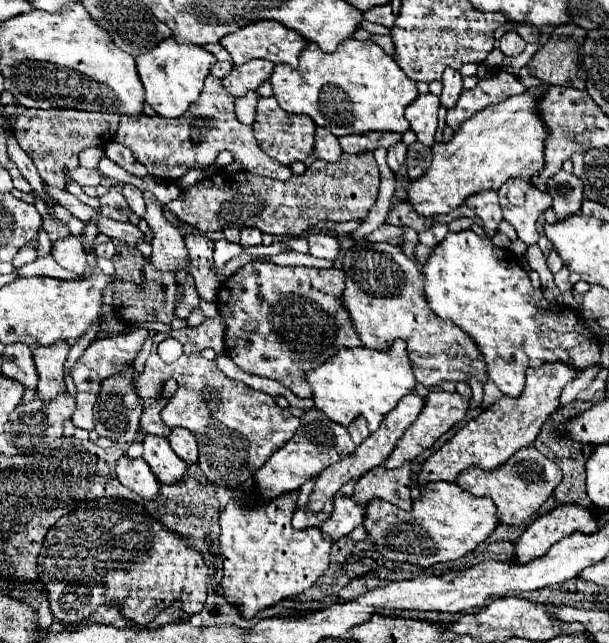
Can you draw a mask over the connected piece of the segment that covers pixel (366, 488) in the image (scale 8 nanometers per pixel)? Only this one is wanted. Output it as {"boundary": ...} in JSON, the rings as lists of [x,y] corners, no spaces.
{"boundary":[[[406,461],[406,465],[400,465],[398,469],[386,469],[384,465],[380,465],[378,469],[364,473],[354,487],[356,501],[368,503],[370,499],[378,497],[409,511],[412,506],[410,469],[412,469],[412,461]]]}

